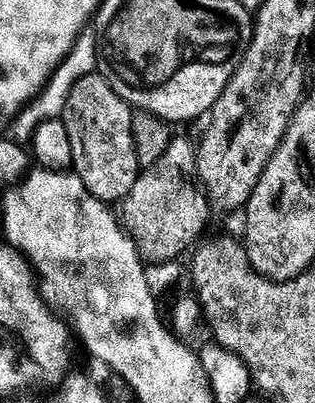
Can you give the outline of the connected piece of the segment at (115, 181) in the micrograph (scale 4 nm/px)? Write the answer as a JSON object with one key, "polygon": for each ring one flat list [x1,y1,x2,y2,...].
{"polygon":[[102,75,83,77,72,89,61,120,68,133,72,155,77,155,73,169,82,181,82,188,89,188,89,177,97,177,103,183,109,177,109,187,125,187,127,171,138,180,141,166,135,153,134,137,131,134,132,110,111,90,111,85]]}

